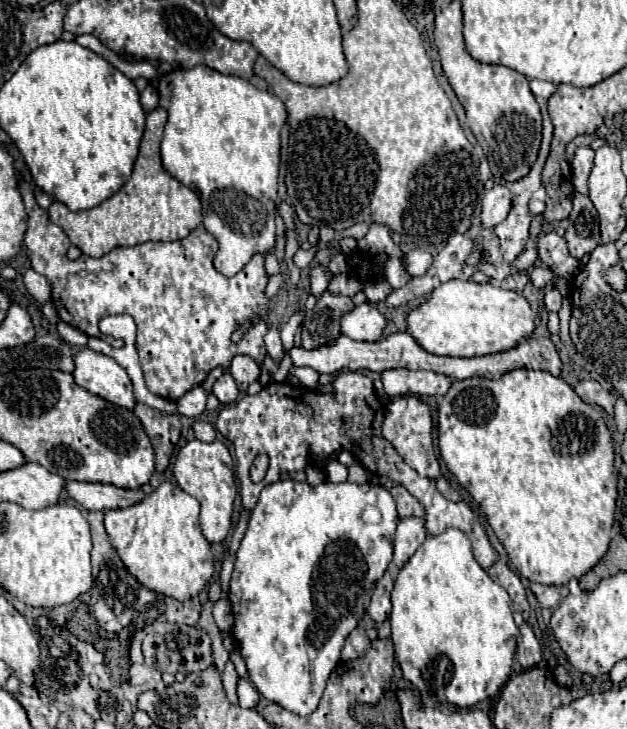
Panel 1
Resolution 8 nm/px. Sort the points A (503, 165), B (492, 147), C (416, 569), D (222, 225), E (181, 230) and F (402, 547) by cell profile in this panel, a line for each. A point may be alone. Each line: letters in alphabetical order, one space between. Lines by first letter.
A B
C
D
E
F

